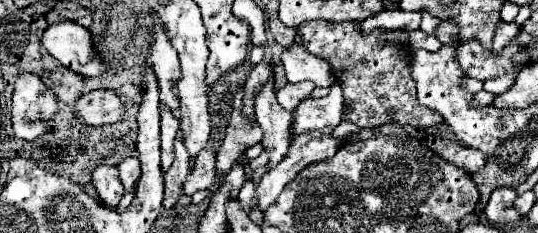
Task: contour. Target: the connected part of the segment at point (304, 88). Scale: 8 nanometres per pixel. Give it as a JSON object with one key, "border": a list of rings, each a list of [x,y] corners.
{"border":[[[310,81],[288,83],[286,87],[278,89],[276,99],[278,99],[278,103],[280,103],[282,109],[286,109],[288,113],[292,113],[298,107],[298,103],[302,103],[304,99],[308,99],[308,95],[310,95],[312,89],[314,89],[314,85]]]}

